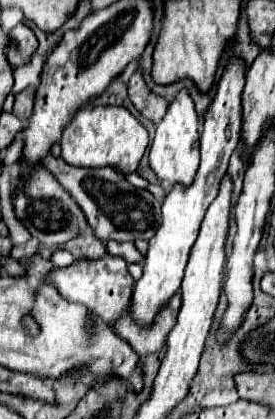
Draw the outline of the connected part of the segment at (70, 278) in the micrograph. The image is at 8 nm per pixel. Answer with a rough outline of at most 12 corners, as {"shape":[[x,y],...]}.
{"shape":[[105,254],[51,274],[69,302],[113,324],[133,278]]}

